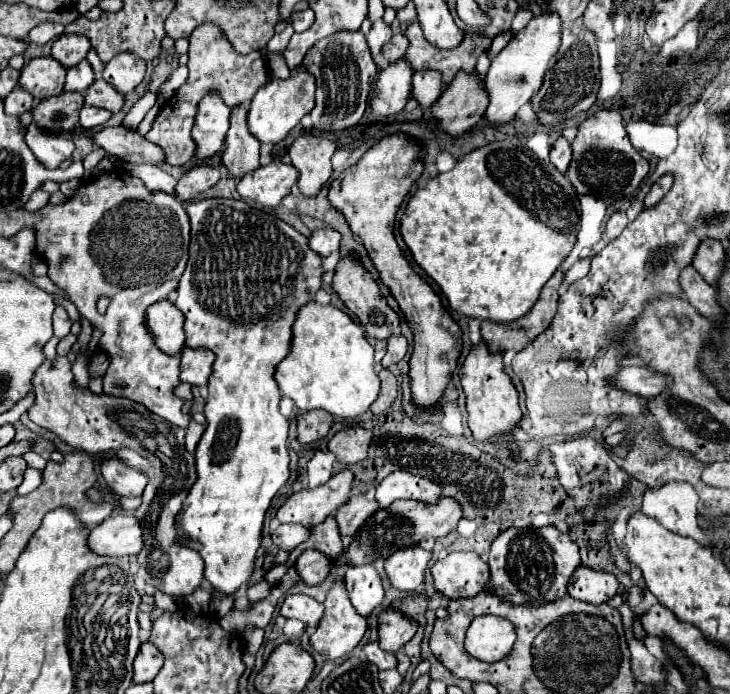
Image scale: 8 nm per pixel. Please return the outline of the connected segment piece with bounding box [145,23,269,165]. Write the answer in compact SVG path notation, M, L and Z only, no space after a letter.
M203 23L201 27L193 29L189 37L187 65L189 65L189 79L185 81L185 85L177 89L175 97L163 105L161 113L153 123L153 129L145 135L147 141L163 149L167 165L187 165L193 159L195 141L191 137L191 129L197 113L197 103L203 99L205 93L217 89L227 107L237 107L247 105L253 99L255 91L259 91L259 87L263 87L269 81L262 52L253 51L247 55L240 55L235 51L233 43L229 43L225 33L213 23Z

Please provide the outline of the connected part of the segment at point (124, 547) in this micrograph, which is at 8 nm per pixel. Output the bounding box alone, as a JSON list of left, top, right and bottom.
[87,513,141,555]

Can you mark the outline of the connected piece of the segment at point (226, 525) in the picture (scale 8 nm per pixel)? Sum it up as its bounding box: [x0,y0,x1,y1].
[177,199,321,593]

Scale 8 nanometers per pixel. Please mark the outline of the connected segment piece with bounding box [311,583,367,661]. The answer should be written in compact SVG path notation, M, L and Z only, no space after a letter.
M337 583L325 599L325 615L311 635L311 645L325 659L347 657L367 631L367 621L351 605L345 585Z

